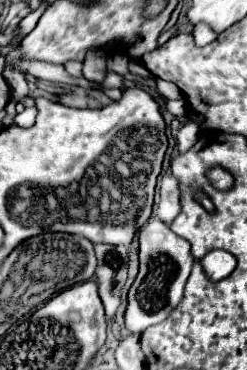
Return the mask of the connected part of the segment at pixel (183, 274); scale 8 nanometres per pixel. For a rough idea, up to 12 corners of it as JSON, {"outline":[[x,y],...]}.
{"outline":[[156,215],[138,231],[128,333],[164,321],[194,265],[190,243]]}

